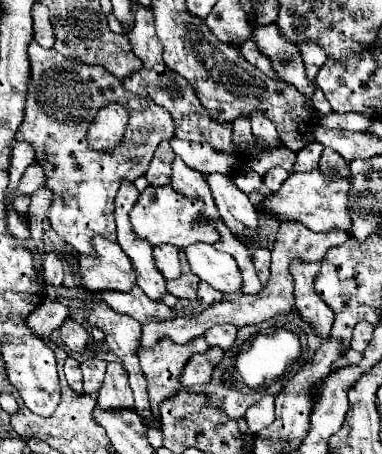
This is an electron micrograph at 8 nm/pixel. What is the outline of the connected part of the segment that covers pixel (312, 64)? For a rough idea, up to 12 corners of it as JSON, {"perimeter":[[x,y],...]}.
{"perimeter":[[314,42],[300,44],[310,80],[326,62],[326,52]]}

